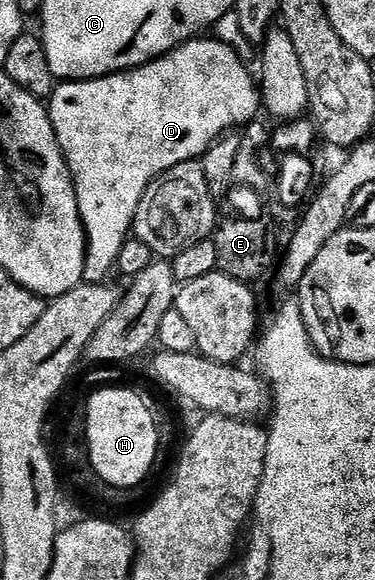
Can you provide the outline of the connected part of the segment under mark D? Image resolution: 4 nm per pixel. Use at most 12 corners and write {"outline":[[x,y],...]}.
{"outline":[[195,38],[48,101],[110,278],[144,190],[259,115],[236,50]]}

